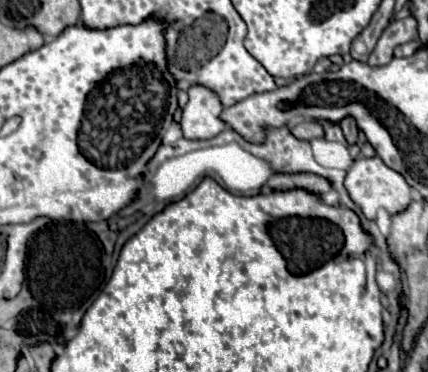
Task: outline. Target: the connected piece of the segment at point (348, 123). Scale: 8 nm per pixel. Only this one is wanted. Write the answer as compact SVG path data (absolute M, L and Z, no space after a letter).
M350 118L342 120L340 128L342 128L344 138L346 138L346 142L348 142L348 144L356 144L356 142L358 142L358 128L356 128L354 120L350 120Z

